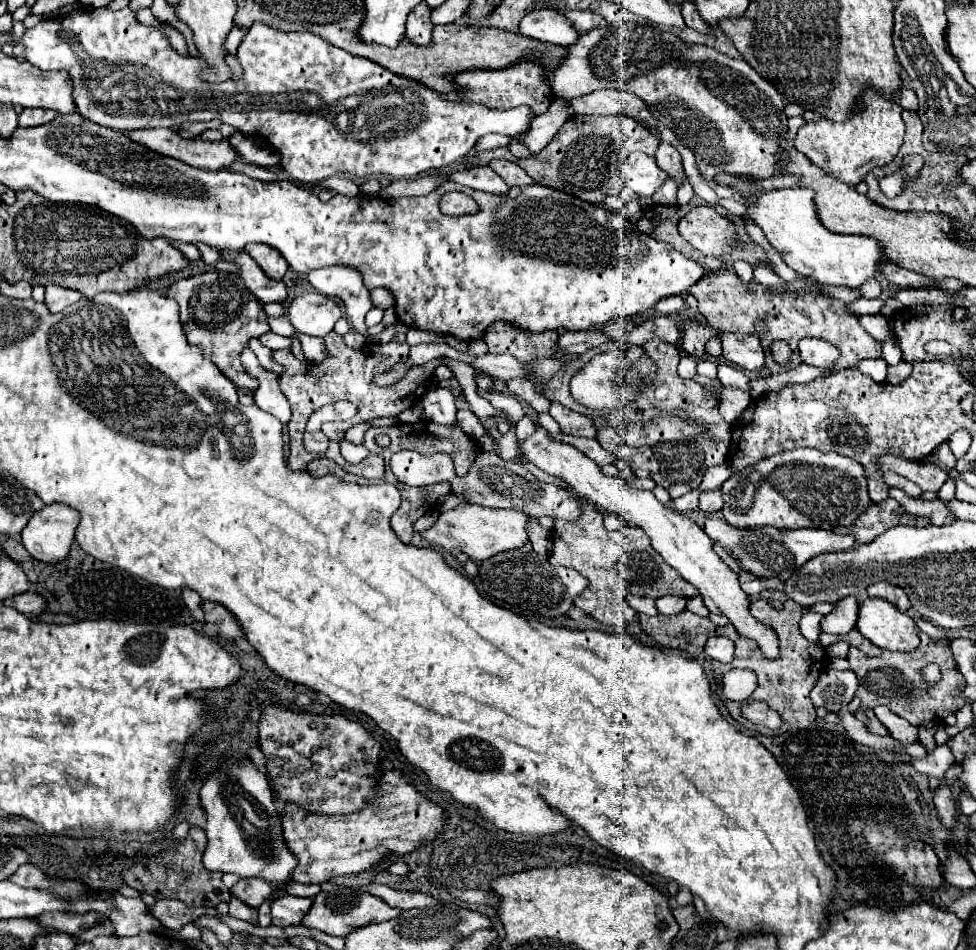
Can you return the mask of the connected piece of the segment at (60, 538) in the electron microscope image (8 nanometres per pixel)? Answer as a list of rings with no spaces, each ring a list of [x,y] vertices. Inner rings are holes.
[[[49,504],[35,512],[21,532],[25,550],[43,562],[59,562],[69,554],[79,514],[67,504]]]

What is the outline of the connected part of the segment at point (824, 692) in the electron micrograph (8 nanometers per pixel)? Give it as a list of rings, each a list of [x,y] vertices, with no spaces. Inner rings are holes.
[[[825,670],[817,686],[811,692],[813,704],[819,708],[827,708],[829,712],[839,712],[847,710],[847,704],[853,700],[857,690],[857,676],[851,670],[839,672],[839,670]]]

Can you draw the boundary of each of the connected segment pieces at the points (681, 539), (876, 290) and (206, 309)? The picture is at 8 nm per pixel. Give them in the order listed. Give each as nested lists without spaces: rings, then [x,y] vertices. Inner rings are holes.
[[[537,426],[537,430],[529,438],[517,440],[517,446],[523,458],[533,462],[541,470],[569,482],[573,488],[577,488],[581,498],[593,502],[601,512],[615,512],[623,516],[627,522],[641,526],[649,536],[651,546],[663,556],[663,560],[699,590],[709,612],[725,614],[741,636],[753,638],[767,658],[777,658],[777,636],[773,634],[773,630],[769,630],[769,626],[755,622],[755,618],[749,614],[749,596],[741,590],[737,574],[715,554],[713,540],[705,534],[705,530],[699,524],[695,524],[687,516],[681,516],[673,508],[663,506],[651,492],[631,490],[623,484],[623,480],[605,476],[591,458],[587,458],[583,452],[569,444],[551,440],[549,432],[541,426]]]
[[[877,280],[865,282],[859,290],[861,290],[863,298],[879,298],[879,294],[881,294],[881,288],[879,288],[879,282]]]
[[[211,270],[205,274],[191,276],[187,280],[177,280],[167,290],[167,296],[173,298],[181,308],[181,326],[189,344],[197,344],[205,350],[205,356],[217,364],[217,368],[237,386],[255,392],[259,380],[249,376],[239,360],[243,348],[247,348],[251,338],[259,338],[269,332],[267,314],[259,298],[247,290],[239,274]]]

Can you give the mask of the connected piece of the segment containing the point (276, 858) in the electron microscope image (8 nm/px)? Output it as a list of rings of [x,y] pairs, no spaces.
[[[237,758],[235,762],[227,762],[227,766],[213,772],[205,780],[199,796],[207,812],[205,832],[209,844],[203,858],[205,868],[213,872],[231,872],[239,878],[261,878],[271,884],[271,898],[257,908],[259,926],[271,926],[269,906],[279,894],[283,894],[283,886],[291,880],[291,872],[297,866],[297,858],[285,844],[281,818],[267,778],[253,762]]]

